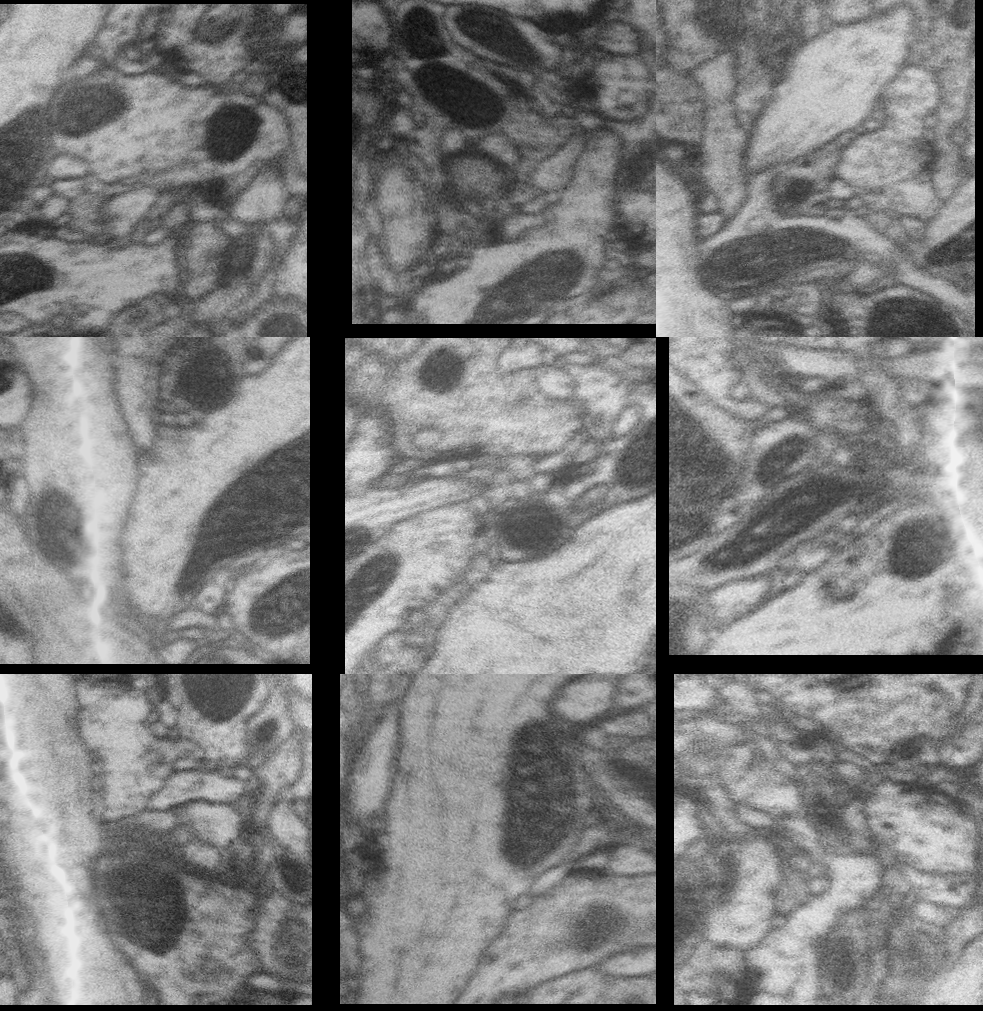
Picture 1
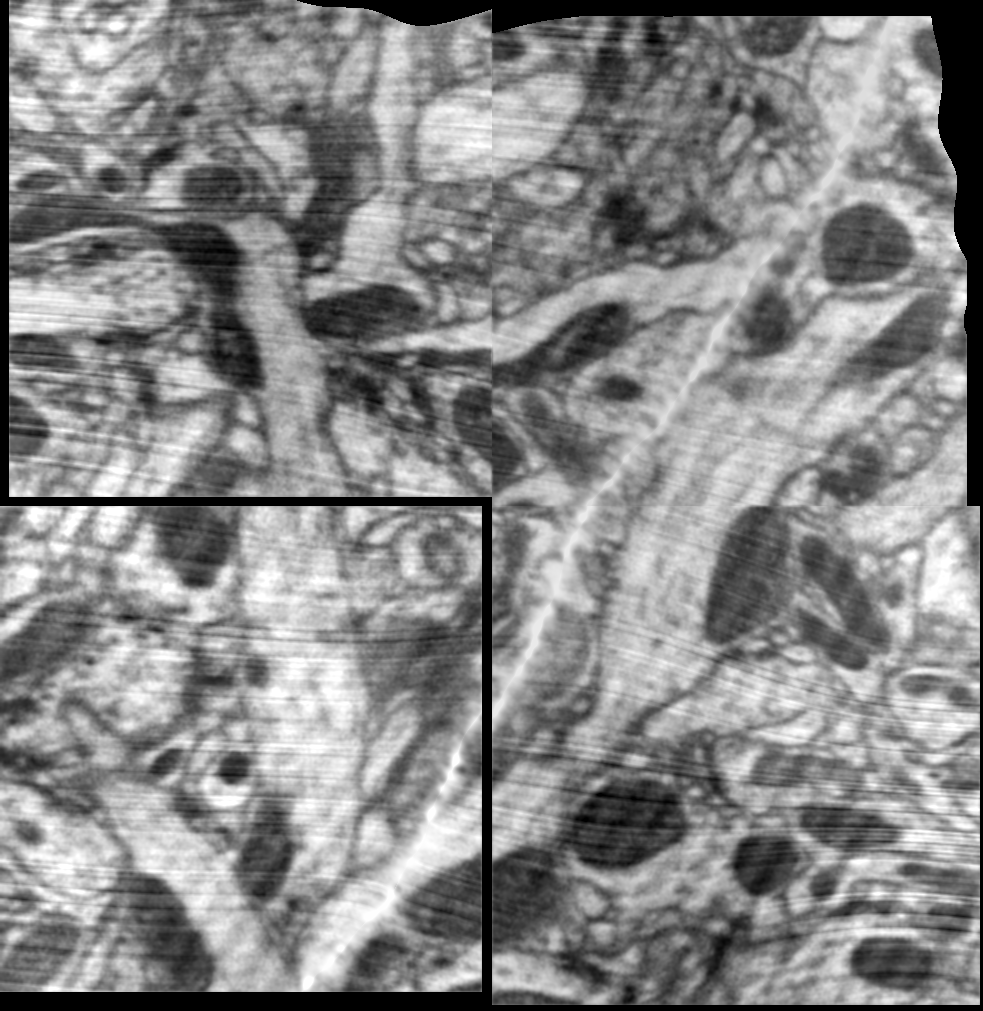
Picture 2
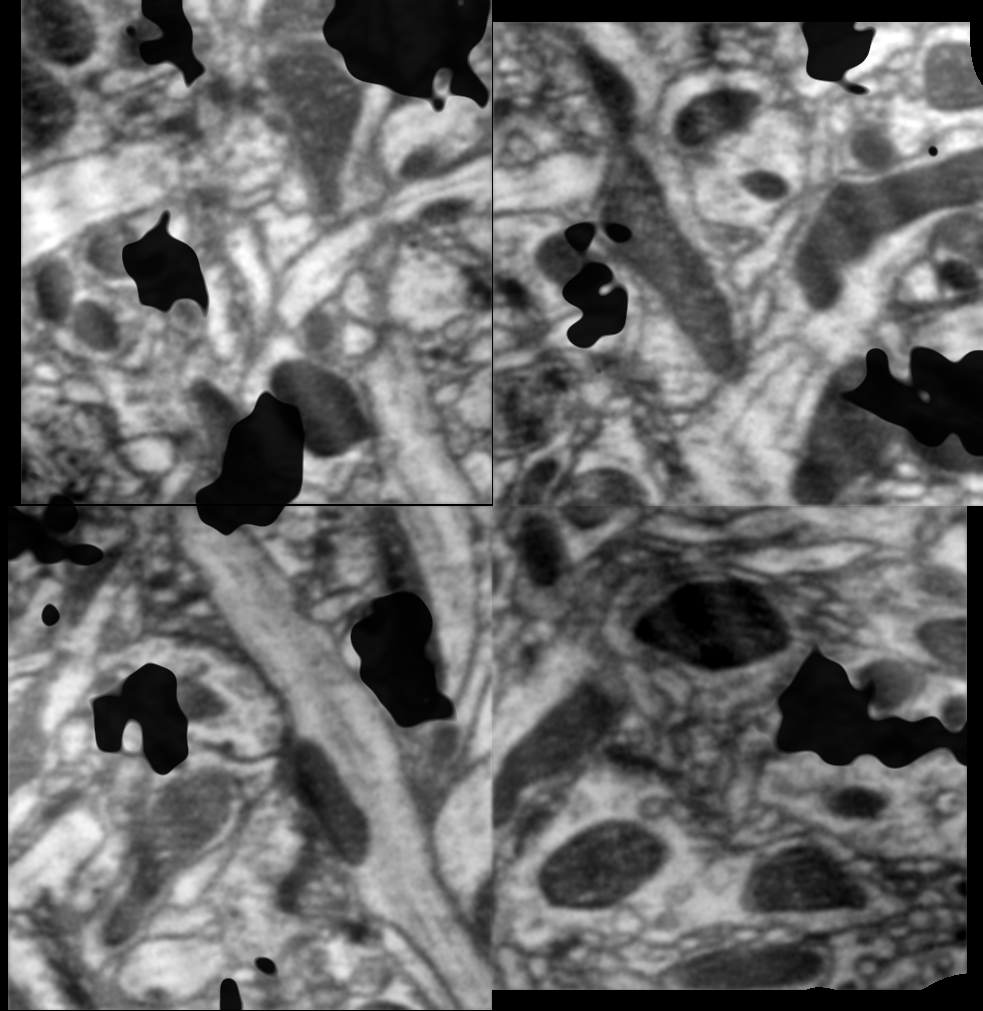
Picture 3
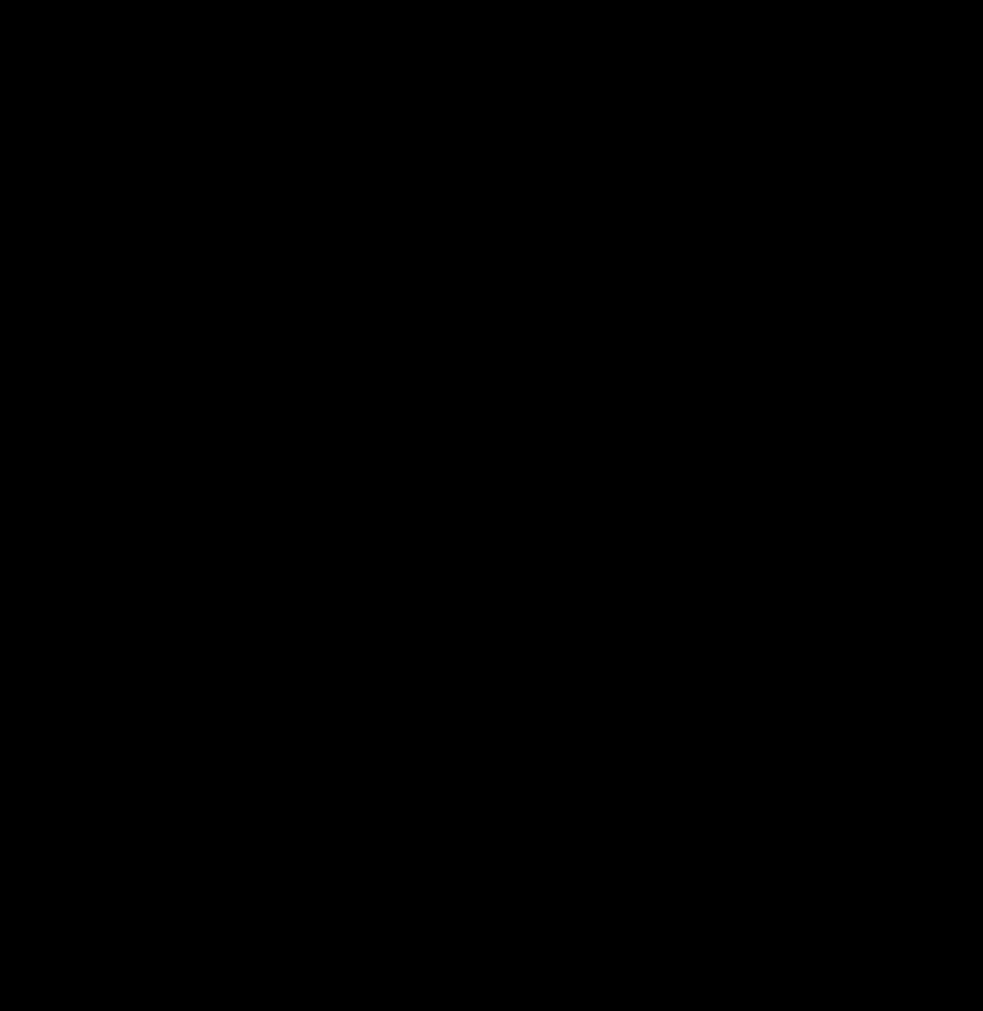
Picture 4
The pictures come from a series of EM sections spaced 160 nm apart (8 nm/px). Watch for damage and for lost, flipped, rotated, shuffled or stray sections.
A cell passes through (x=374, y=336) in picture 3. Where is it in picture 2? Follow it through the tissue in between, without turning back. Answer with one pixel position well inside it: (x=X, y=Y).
(x=249, y=443)

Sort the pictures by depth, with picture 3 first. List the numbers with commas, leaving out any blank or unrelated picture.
3, 2, 1

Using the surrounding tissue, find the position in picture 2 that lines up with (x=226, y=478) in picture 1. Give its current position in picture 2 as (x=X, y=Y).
(x=467, y=854)

